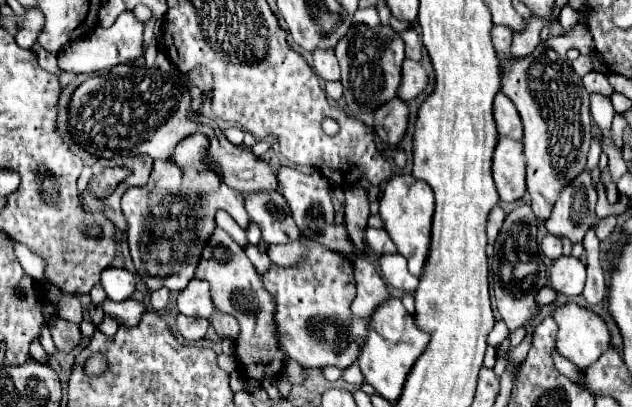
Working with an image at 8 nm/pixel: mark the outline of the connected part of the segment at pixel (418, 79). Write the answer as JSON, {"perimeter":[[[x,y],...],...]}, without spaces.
{"perimeter":[[[406,59],[402,63],[402,81],[398,87],[398,97],[402,101],[410,101],[412,97],[416,97],[418,93],[424,91],[428,83],[428,75],[424,71],[424,67],[412,59]]]}

